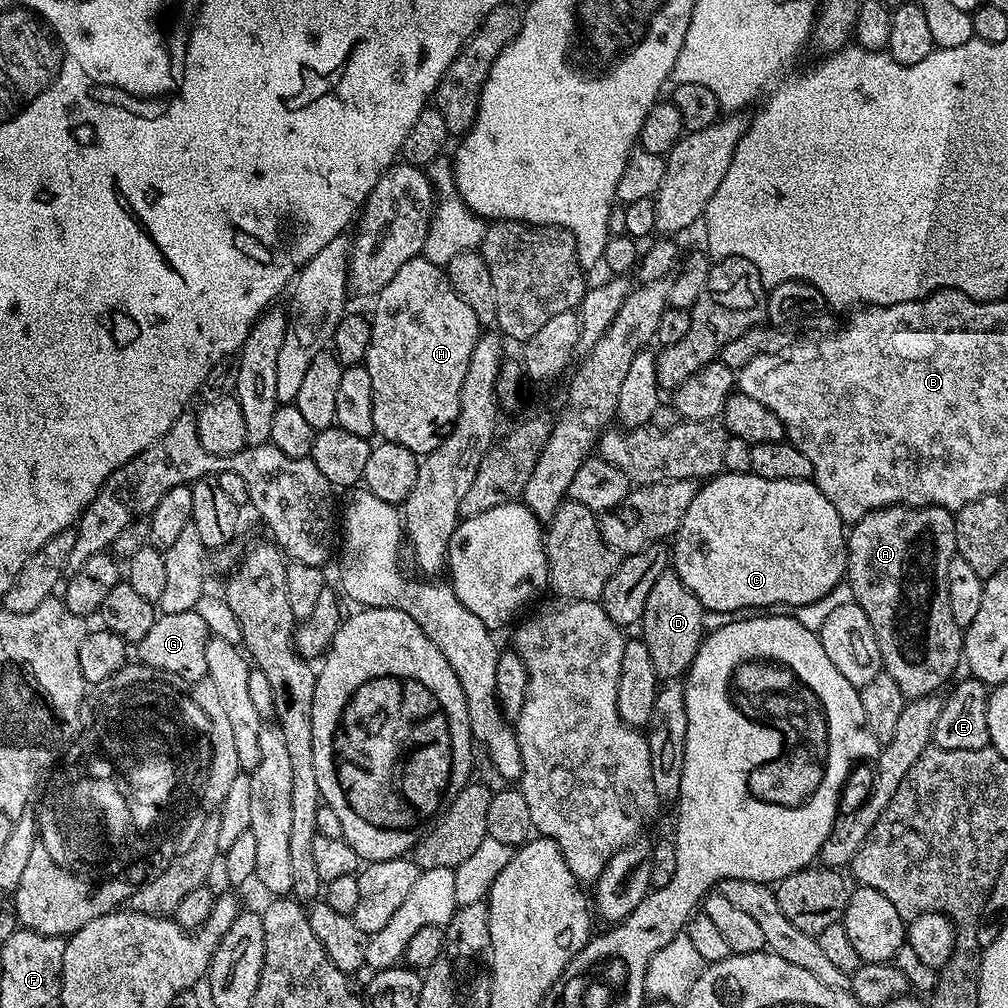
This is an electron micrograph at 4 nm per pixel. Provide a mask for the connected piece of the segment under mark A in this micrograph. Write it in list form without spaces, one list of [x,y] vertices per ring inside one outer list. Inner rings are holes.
[[[895,504],[889,508],[879,508],[866,514],[857,524],[847,529],[848,537],[848,570],[846,583],[852,587],[854,603],[866,610],[866,618],[870,618],[870,626],[874,630],[874,638],[878,638],[878,650],[883,671],[898,682],[902,694],[908,700],[917,700],[923,696],[930,696],[941,691],[940,687],[956,672],[956,667],[961,667],[962,653],[964,650],[964,634],[954,622],[954,614],[950,614],[950,594],[946,594],[946,570],[950,566],[953,556],[956,555],[956,539],[954,538],[955,515],[949,509],[939,508],[931,504],[925,508],[908,508],[904,504]]]

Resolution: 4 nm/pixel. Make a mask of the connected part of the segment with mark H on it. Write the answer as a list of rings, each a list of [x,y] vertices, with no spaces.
[[[415,256],[374,297],[376,309],[370,312],[372,337],[368,347],[366,367],[370,374],[370,386],[374,386],[375,435],[406,446],[406,450],[423,458],[444,441],[444,433],[458,418],[458,406],[462,394],[462,381],[466,378],[466,366],[470,366],[470,354],[474,354],[476,339],[481,326],[474,318],[474,310],[462,302],[462,298],[448,281],[448,273],[441,265]]]

